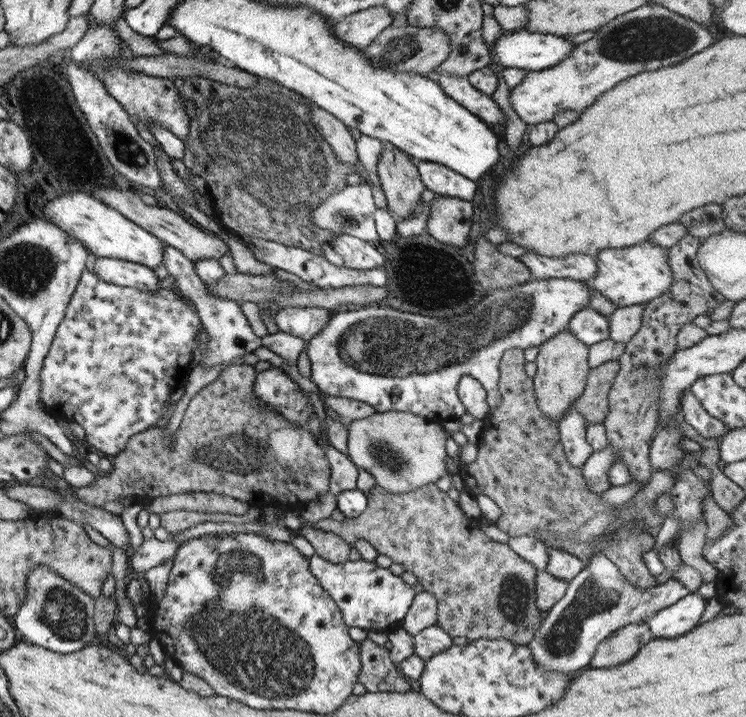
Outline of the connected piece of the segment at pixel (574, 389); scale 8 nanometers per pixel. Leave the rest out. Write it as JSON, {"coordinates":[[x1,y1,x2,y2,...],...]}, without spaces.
{"coordinates":[[568,329,554,334,540,346,536,365,538,370,533,378,535,395,543,415,559,426,565,410,584,392,590,366,588,366,589,346,578,340]]}

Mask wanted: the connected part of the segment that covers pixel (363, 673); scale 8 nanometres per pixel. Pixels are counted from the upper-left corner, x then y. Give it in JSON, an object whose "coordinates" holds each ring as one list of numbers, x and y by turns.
{"coordinates":[[365,639,359,643,362,668,358,677,368,692,400,692,411,690,408,678,392,662,384,645]]}

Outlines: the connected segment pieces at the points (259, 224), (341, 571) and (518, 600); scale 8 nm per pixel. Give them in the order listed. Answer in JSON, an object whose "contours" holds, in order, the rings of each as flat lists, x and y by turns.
{"contours":[[[176,76,173,81,176,90,197,106,197,116,191,119,191,127,184,140,182,160,190,172,207,182,209,196,214,198,212,213,226,232,233,231,237,239,240,239,240,234,264,238,270,229,270,232,279,234,280,244,320,255,321,246,336,238,337,234,316,227,309,219,311,214,308,210,320,204,323,198,344,190,346,176,352,168,336,160,332,148,328,150,328,141,313,126,309,115,312,102,297,92,262,78,258,78,258,83,252,88,232,87,204,76]],[[313,555,309,558,309,569,316,576,324,590,341,610,344,622,352,628,367,631,394,632,403,626,414,597,417,595,412,585,406,584,388,568,379,568,375,562,359,559,332,564,324,557]],[[430,483,407,493,394,494,389,493,381,486,376,485,367,496,367,507,362,514,356,518,344,519,342,522,334,520,331,517,318,521,314,526,323,531,330,531,341,536,348,541,351,546,354,545,356,539,366,539,379,554,385,554,392,559,392,563,401,564,405,572,410,572,417,576,418,582,422,584,426,592,432,593,437,598,437,624,441,626,450,636,464,636,472,641,478,639,508,639,519,645,528,645,535,637,536,632,542,624,542,614,536,604,536,568,527,560,524,560,519,554,516,554,506,543,496,542,484,534,480,530,479,522,476,519,468,518,464,515,458,502,454,501,448,493,440,490,436,483]]]}

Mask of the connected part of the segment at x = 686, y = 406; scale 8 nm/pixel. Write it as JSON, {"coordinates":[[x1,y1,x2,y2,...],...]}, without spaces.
{"coordinates":[[691,387,683,390,681,399,681,414,687,424,691,425,704,439,720,438,726,434,726,426,722,420,714,418,696,398]]}

